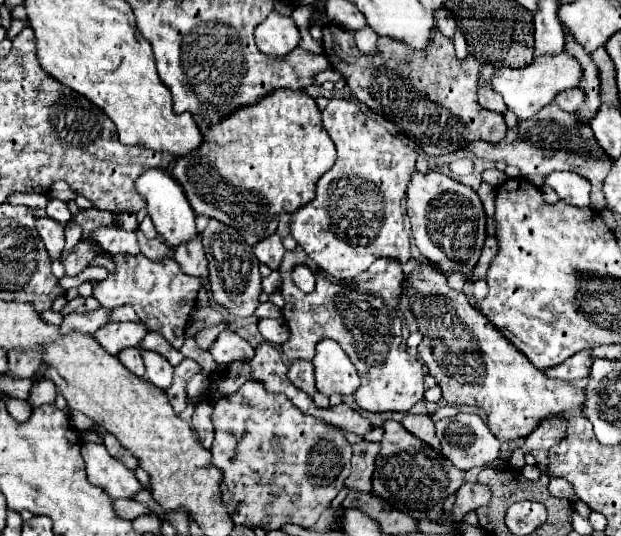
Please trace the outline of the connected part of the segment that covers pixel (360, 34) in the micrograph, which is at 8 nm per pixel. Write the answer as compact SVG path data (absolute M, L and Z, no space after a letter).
M369 26L355 31L355 43L362 54L374 54L380 38Z

